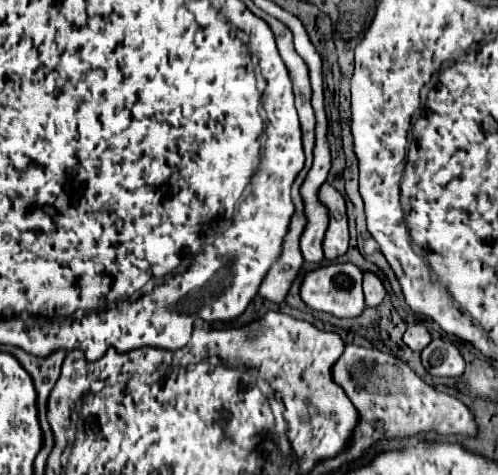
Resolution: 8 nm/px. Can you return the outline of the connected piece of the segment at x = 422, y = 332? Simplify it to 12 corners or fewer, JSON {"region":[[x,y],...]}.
{"region":[[411,324],[403,342],[421,352],[431,342],[431,334],[423,324]]}

